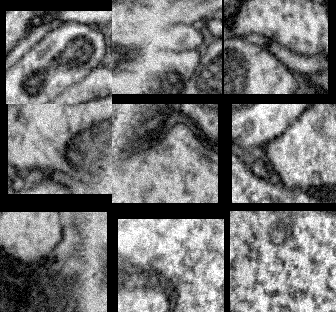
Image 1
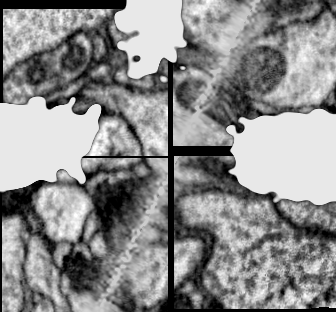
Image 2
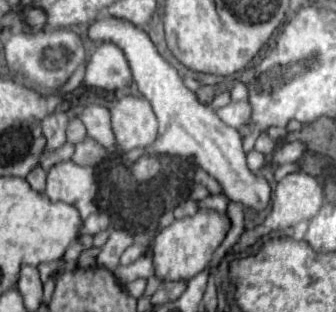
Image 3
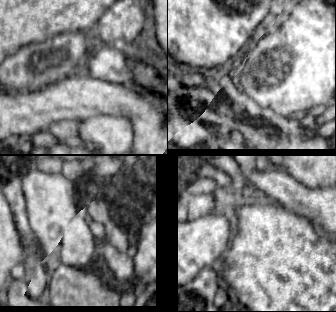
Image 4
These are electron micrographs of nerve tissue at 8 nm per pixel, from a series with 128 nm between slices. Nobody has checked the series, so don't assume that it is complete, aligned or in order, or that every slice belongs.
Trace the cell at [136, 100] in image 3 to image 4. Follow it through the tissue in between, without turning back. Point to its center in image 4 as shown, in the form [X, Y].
[111, 136]

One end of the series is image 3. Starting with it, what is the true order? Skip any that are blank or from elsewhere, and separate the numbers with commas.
3, 4, 2, 1

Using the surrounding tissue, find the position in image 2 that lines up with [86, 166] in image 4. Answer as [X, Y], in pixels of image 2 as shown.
[105, 171]

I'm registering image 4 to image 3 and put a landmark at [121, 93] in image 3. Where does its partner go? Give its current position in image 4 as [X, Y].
[112, 100]

